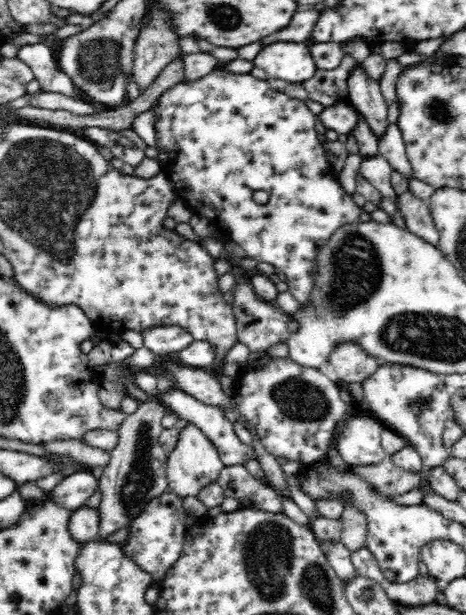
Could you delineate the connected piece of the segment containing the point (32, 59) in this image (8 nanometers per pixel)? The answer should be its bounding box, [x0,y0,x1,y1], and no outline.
[17,45,86,99]

